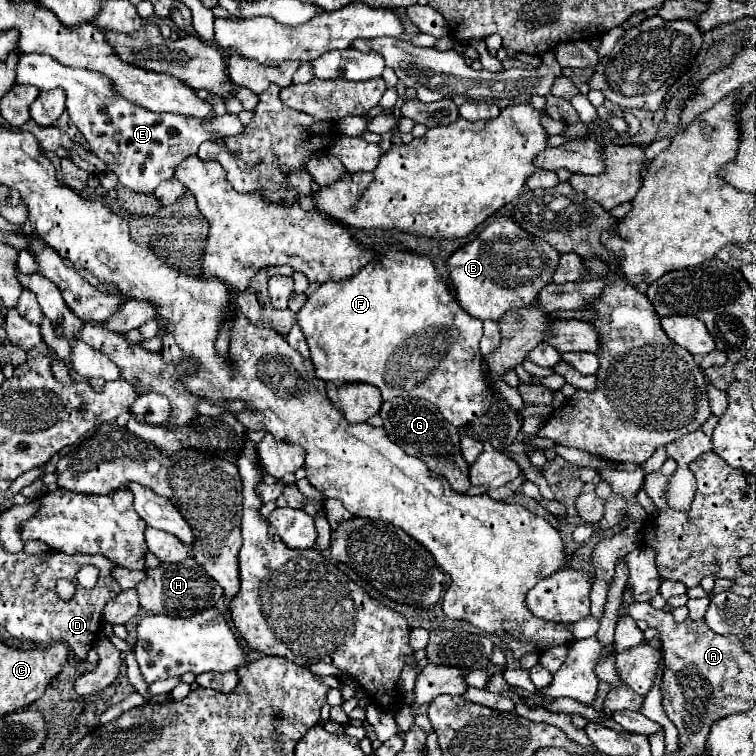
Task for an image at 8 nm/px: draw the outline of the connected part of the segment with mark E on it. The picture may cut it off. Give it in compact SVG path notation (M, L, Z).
M20 54L18 58L18 68L16 68L16 84L32 84L40 90L50 90L50 88L62 88L66 92L66 110L86 142L92 146L92 152L106 162L108 170L112 170L120 184L142 194L150 194L156 190L156 186L164 180L172 178L172 170L186 160L188 156L194 156L198 152L198 146L206 140L212 140L216 134L220 136L234 136L244 130L242 122L237 115L224 114L216 116L214 120L200 120L200 118L188 118L182 114L158 114L144 110L142 106L136 106L124 98L120 98L114 90L112 84L102 78L102 74L90 72L90 70L74 70L68 66L62 66L56 62L52 56L46 54Z

